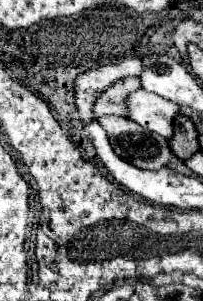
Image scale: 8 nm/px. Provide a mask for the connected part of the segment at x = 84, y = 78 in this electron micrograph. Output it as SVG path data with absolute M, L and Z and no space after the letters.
M133 56L133 58L125 58L121 62L101 64L97 68L91 68L91 70L79 74L75 78L73 96L75 96L75 108L81 116L81 120L83 122L95 120L91 106L93 106L93 102L101 90L105 90L107 86L111 86L119 78L139 76L139 72L141 72L141 60L137 56Z

